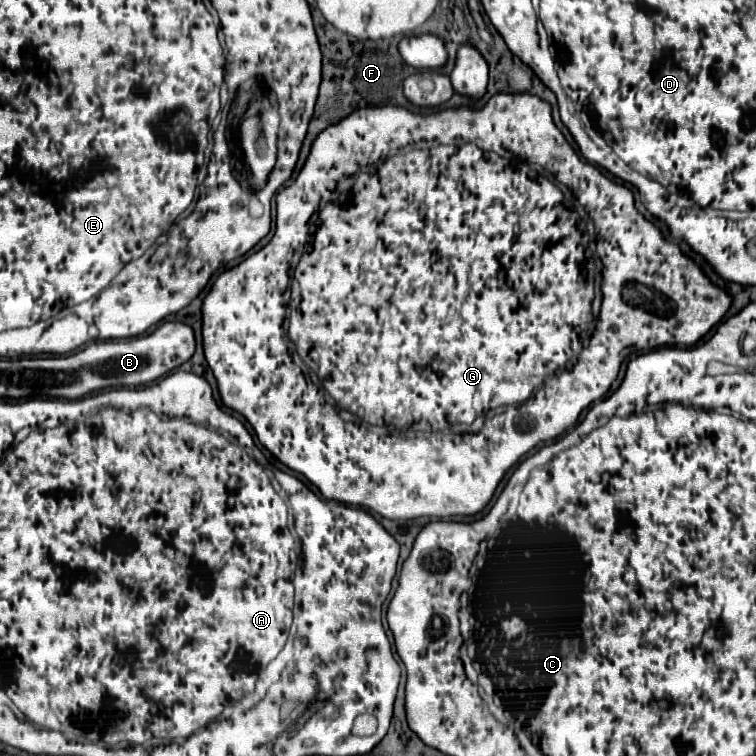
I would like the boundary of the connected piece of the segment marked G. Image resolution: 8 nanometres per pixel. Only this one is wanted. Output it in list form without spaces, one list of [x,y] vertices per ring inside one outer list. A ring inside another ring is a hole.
[[[497,92],[485,102],[481,108],[469,108],[467,104],[463,106],[453,106],[453,108],[443,108],[443,110],[433,110],[433,112],[411,112],[405,106],[377,106],[377,108],[357,108],[337,124],[327,126],[323,132],[317,134],[311,154],[301,168],[297,180],[291,185],[283,187],[277,193],[277,213],[276,228],[273,238],[269,240],[267,246],[245,258],[239,266],[233,266],[217,276],[213,282],[211,290],[203,298],[201,306],[201,334],[203,334],[203,352],[209,368],[213,370],[213,376],[217,380],[219,396],[223,406],[239,412],[255,430],[259,442],[287,468],[303,474],[311,484],[319,488],[319,492],[327,500],[337,500],[343,504],[357,504],[361,508],[367,508],[371,512],[377,512],[383,518],[389,520],[411,520],[411,518],[421,518],[421,516],[435,516],[435,518],[449,518],[449,516],[475,516],[479,514],[491,500],[497,484],[501,482],[503,474],[519,462],[527,452],[531,452],[537,444],[553,440],[561,436],[569,426],[573,426],[579,418],[579,414],[599,400],[603,396],[611,382],[617,378],[621,362],[625,358],[625,352],[631,348],[651,352],[655,348],[689,346],[699,342],[715,324],[721,322],[721,318],[727,314],[727,310],[733,304],[733,296],[713,284],[705,272],[689,258],[683,254],[679,244],[667,242],[663,238],[663,232],[649,222],[643,214],[637,212],[635,202],[633,202],[633,192],[617,184],[609,178],[605,178],[595,166],[581,162],[581,158],[575,154],[575,150],[569,146],[561,130],[553,124],[551,118],[551,106],[549,102],[541,100],[539,96],[527,94],[527,92]],[[475,140],[497,140],[501,142],[507,150],[511,152],[505,154],[495,154],[495,152],[485,152],[481,150]],[[429,142],[465,142],[465,144],[429,144]],[[541,166],[549,168],[555,172],[555,178],[563,184],[567,184],[577,200],[585,204],[589,216],[595,222],[597,228],[597,252],[601,254],[603,260],[603,278],[601,278],[601,291],[597,287],[597,271],[594,277],[595,292],[593,299],[593,262],[585,252],[581,252],[583,244],[573,244],[573,240],[565,240],[561,236],[561,224],[565,224],[565,214],[571,214],[571,208],[567,208],[567,200],[563,198],[561,188],[557,186],[555,178],[545,178],[543,174],[537,176],[537,172],[549,172]],[[355,174],[355,184],[351,188],[351,196],[345,202],[329,200],[331,194],[329,190],[335,188],[337,180],[341,176],[351,176]],[[429,204],[451,204],[455,208],[453,216],[429,216],[429,212],[441,212],[441,208],[429,208]],[[307,240],[307,248],[299,250],[299,262],[293,272],[293,284],[289,288],[291,298],[289,298],[289,330],[287,338],[295,344],[297,350],[305,350],[307,346],[307,306],[309,306],[309,318],[313,318],[313,332],[317,334],[315,338],[309,336],[309,356],[303,356],[303,362],[307,364],[309,370],[313,370],[319,380],[321,388],[339,404],[339,408],[351,412],[355,416],[353,422],[341,420],[341,416],[335,412],[333,406],[329,406],[323,398],[323,392],[319,386],[313,386],[313,382],[301,374],[301,370],[293,364],[291,354],[285,346],[285,334],[283,334],[283,320],[285,320],[285,300],[283,292],[289,284],[289,262],[291,262],[291,252],[299,246],[303,246]],[[591,320],[594,327],[599,324],[591,336],[589,348],[583,350],[583,342],[589,336],[591,330]],[[503,408],[495,418],[485,418],[485,424],[481,432],[473,434],[469,428],[475,422],[475,418],[487,414],[489,410]]]

